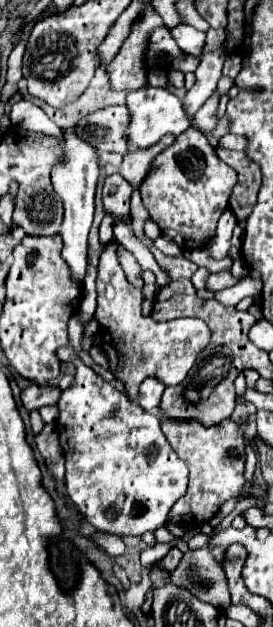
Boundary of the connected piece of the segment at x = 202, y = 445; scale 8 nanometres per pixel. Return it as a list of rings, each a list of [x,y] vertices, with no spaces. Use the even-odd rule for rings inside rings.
[[[224,418],[222,422],[218,422],[214,426],[206,426],[206,428],[198,426],[198,422],[162,422],[162,432],[166,434],[166,438],[172,444],[174,452],[186,462],[186,466],[190,470],[188,490],[172,506],[172,510],[168,514],[168,524],[180,526],[180,528],[198,528],[198,526],[204,526],[204,522],[210,522],[210,518],[216,516],[216,512],[220,510],[220,506],[228,498],[238,496],[240,490],[242,490],[242,486],[244,486],[244,462],[246,462],[244,432],[242,432],[240,424],[236,424],[232,418]]]

